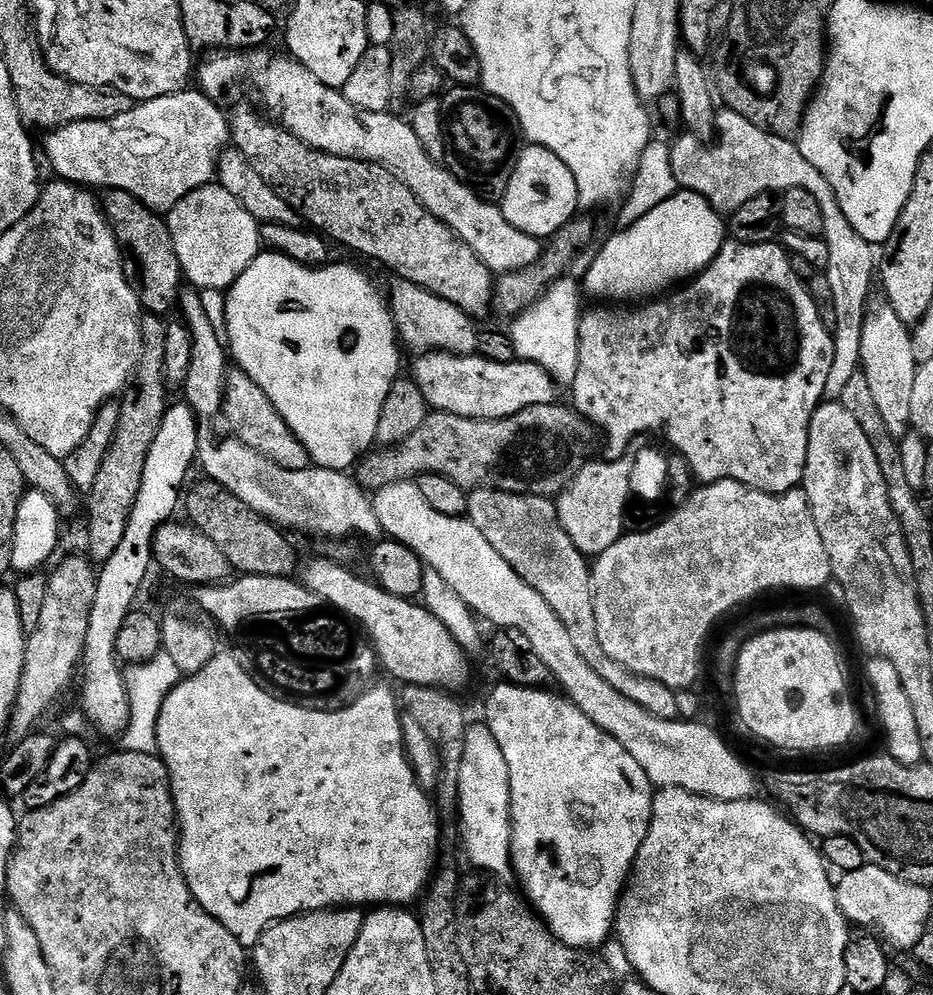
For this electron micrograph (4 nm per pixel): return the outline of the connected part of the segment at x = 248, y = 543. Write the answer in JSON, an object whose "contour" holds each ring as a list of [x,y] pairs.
{"contour":[[[200,478],[200,481],[192,489],[190,488],[187,489],[182,500],[183,511],[188,511],[187,519],[193,528],[206,534],[206,538],[210,538],[210,542],[214,542],[214,546],[218,546],[218,550],[226,554],[226,562],[230,562],[232,569],[247,576],[263,574],[271,577],[286,577],[295,573],[294,570],[296,566],[299,567],[300,561],[298,562],[298,556],[291,542],[285,537],[287,535],[277,525],[260,516],[256,511],[250,510],[246,502],[242,502],[234,494],[230,494],[230,490],[226,490],[221,484],[215,484],[213,480]]]}

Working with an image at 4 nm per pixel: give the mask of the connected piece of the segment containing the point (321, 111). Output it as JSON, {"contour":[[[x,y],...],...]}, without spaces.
{"contour":[[[268,50],[209,55],[205,59],[208,61],[198,68],[199,91],[220,102],[228,88],[236,88],[241,84],[273,121],[315,152],[347,160],[361,160],[385,168],[397,176],[411,190],[416,201],[435,220],[443,222],[493,274],[521,272],[539,262],[541,241],[510,226],[499,203],[485,202],[468,185],[456,179],[447,167],[432,160],[426,150],[422,150],[422,142],[418,142],[418,134],[414,134],[407,119],[399,120],[392,116],[391,111],[371,112],[350,106],[341,89],[327,88],[318,82],[318,78],[314,78],[314,74],[310,74],[310,70],[284,56],[271,56]]]}

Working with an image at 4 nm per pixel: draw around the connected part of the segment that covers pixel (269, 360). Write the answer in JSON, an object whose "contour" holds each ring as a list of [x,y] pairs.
{"contour":[[[271,250],[261,251],[260,255],[254,258],[254,262],[249,268],[233,282],[232,287],[226,292],[228,301],[226,302],[226,322],[228,323],[227,343],[230,345],[230,356],[238,363],[239,371],[245,372],[270,398],[274,410],[282,414],[286,426],[294,430],[298,442],[306,446],[308,459],[315,467],[329,468],[335,472],[343,472],[351,469],[376,444],[376,431],[378,430],[378,418],[382,414],[382,406],[386,406],[386,394],[390,394],[390,386],[401,375],[400,372],[400,352],[401,345],[398,343],[396,335],[396,324],[392,321],[392,310],[388,307],[388,302],[383,291],[372,285],[372,280],[360,268],[355,268],[352,264],[335,264],[329,262],[322,268],[307,268],[282,254]]]}

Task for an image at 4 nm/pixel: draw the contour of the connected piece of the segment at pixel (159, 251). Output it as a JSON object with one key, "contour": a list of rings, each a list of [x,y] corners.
{"contour":[[[109,191],[102,202],[102,211],[116,233],[120,250],[124,257],[124,270],[136,290],[136,297],[145,313],[161,318],[177,307],[182,285],[185,283],[184,271],[174,250],[174,238],[167,223],[157,213],[149,212],[144,204],[137,202],[133,195],[125,191]]]}

